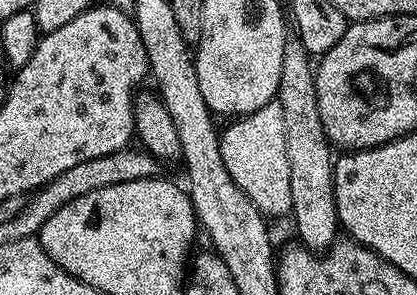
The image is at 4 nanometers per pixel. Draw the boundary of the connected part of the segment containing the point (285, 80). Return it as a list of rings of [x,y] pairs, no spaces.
[[[289,37],[282,48],[282,76],[276,98],[282,104],[282,117],[286,119],[286,156],[290,160],[292,197],[290,218],[296,221],[299,245],[313,252],[324,252],[338,238],[336,190],[332,186],[334,150],[326,136],[326,128],[322,128],[316,95],[316,71],[313,63],[308,61],[308,49],[299,38]]]

